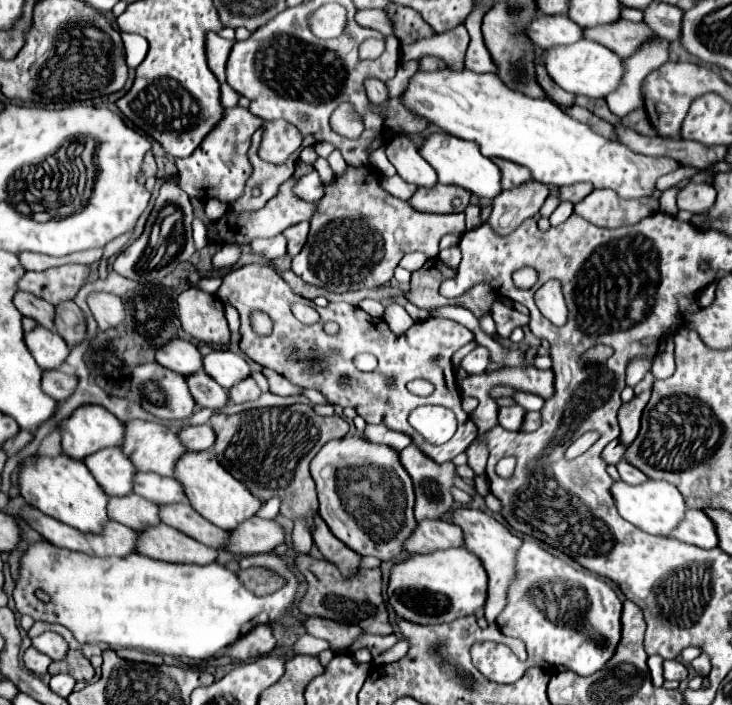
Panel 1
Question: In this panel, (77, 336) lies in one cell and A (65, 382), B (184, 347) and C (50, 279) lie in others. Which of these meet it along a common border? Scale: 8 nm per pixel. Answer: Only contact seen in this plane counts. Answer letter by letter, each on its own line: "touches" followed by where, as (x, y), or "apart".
A: apart
B: apart
C: touches (63, 301)

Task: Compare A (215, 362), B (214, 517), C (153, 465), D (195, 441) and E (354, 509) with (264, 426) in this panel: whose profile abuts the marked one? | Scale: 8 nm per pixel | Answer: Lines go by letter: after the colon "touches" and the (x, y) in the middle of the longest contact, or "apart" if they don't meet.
A: apart
B: touches (235, 477)
C: apart
D: touches (214, 433)
E: touches (310, 464)

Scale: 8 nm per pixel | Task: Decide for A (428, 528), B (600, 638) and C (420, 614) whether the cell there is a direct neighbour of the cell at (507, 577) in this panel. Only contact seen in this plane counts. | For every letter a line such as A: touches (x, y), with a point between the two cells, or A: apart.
A: touches (462, 531)
B: touches (512, 582)
C: touches (485, 572)

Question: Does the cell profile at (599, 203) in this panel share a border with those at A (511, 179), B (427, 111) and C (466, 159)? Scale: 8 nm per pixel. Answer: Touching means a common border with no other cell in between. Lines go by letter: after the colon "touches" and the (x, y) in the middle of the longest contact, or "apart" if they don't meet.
A: apart
B: touches (620, 196)
C: apart

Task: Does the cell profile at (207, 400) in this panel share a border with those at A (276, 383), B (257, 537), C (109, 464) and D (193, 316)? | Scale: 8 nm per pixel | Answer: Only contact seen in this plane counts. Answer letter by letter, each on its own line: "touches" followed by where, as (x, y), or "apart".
A: apart
B: apart
C: apart
D: apart

